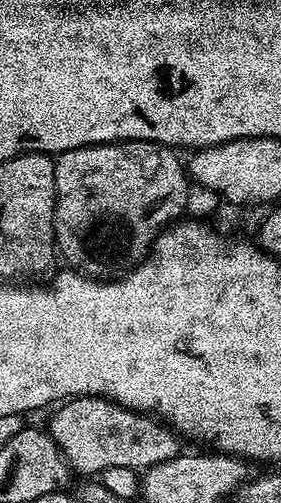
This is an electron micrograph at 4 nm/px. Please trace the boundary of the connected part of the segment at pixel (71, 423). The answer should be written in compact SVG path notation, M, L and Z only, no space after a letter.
M70 398L62 401L53 412L47 433L53 437L70 467L76 473L78 470L81 474L89 474L85 476L100 476L107 468L131 468L144 472L179 453L179 438L172 426L154 415L129 410L110 398Z

